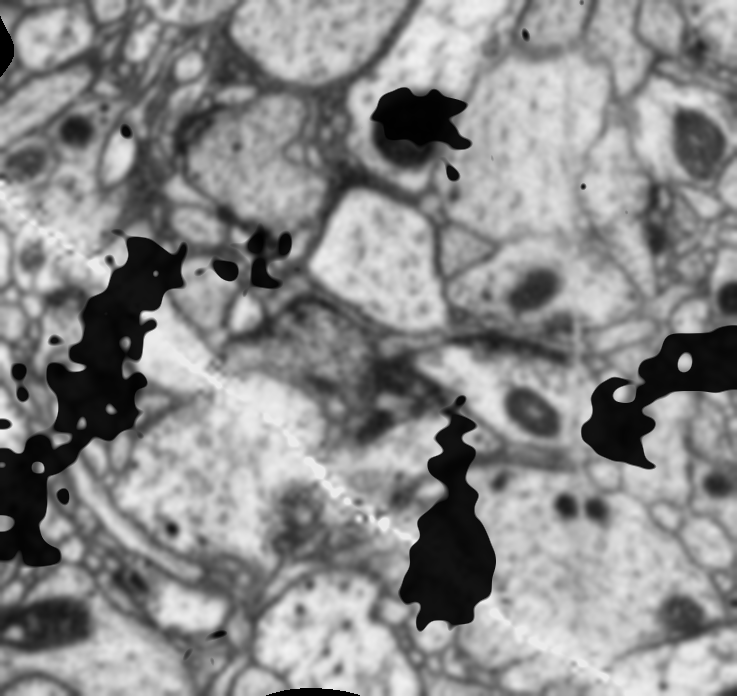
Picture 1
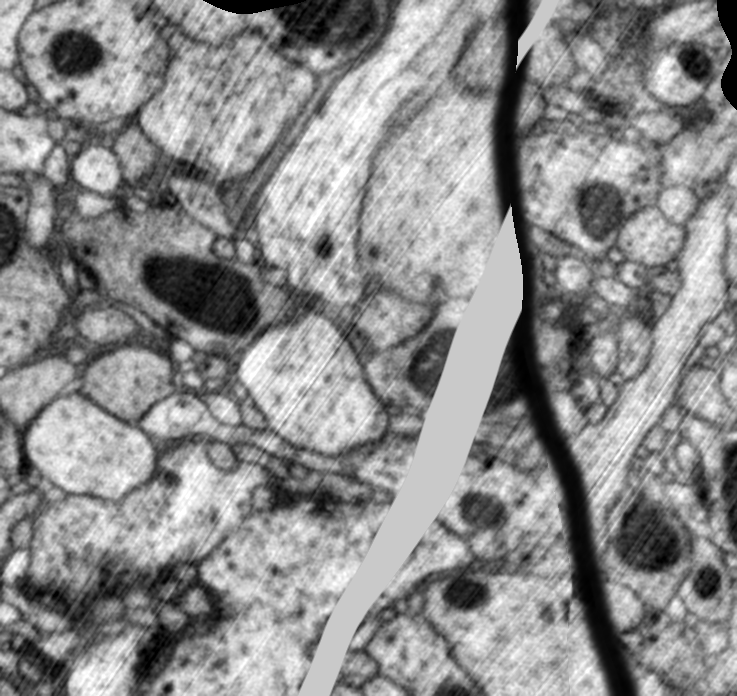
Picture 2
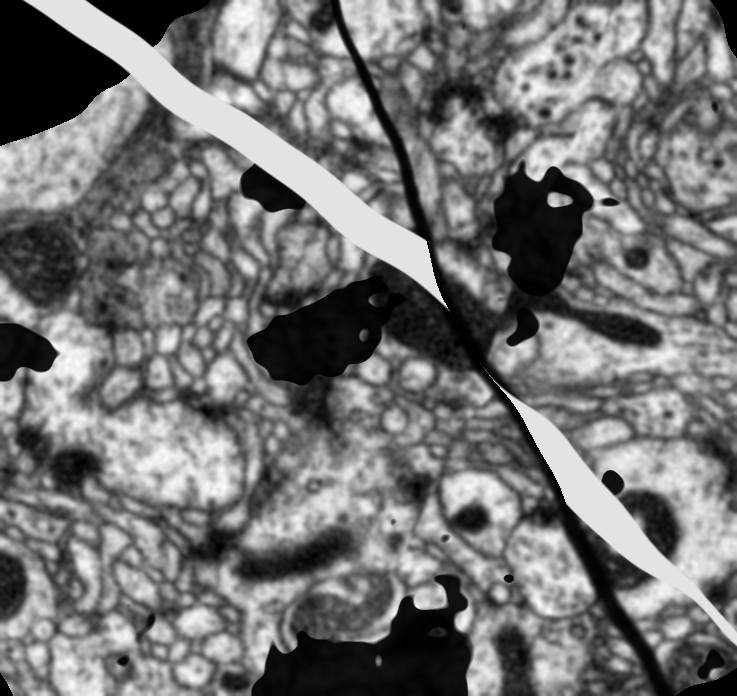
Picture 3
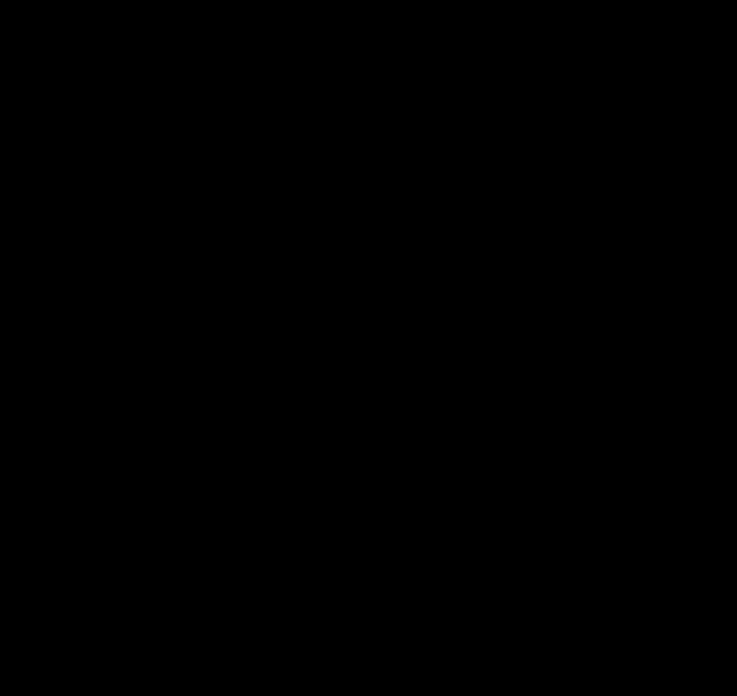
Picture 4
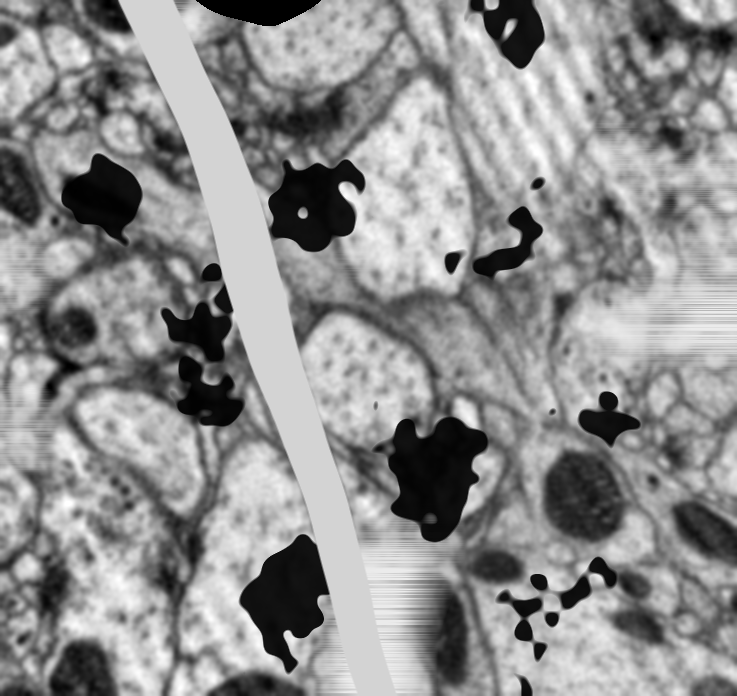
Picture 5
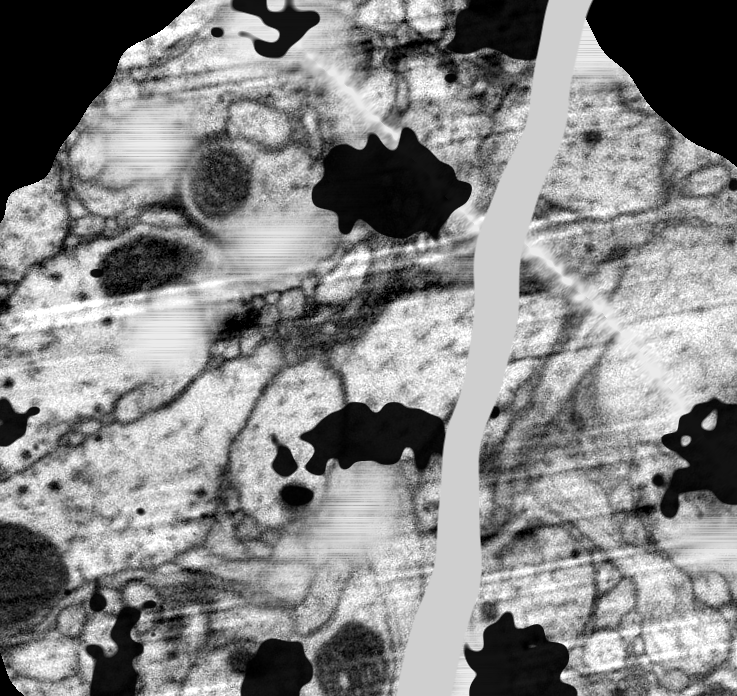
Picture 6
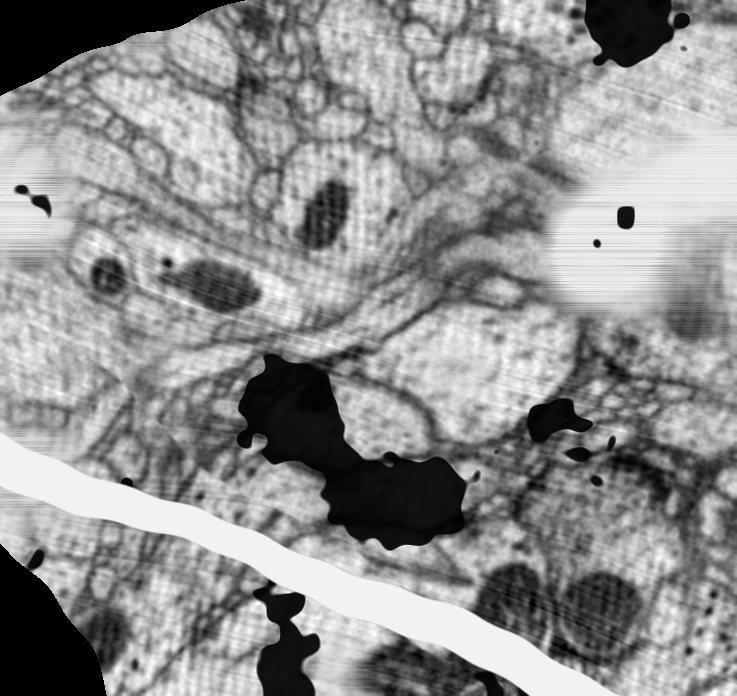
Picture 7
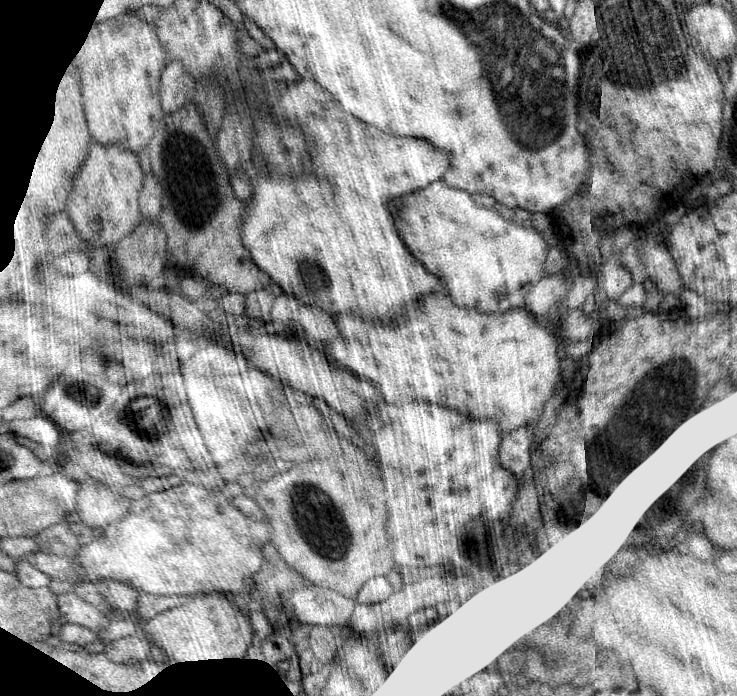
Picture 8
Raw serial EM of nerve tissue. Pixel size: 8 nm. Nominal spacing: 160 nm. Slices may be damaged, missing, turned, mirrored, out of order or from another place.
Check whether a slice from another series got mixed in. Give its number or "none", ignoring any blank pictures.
3

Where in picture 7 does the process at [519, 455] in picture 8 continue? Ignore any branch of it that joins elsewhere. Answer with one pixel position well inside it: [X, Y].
[493, 289]

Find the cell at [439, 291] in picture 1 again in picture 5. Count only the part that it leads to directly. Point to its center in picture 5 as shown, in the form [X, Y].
[374, 392]

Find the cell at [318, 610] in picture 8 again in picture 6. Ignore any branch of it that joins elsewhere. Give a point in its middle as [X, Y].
[611, 610]

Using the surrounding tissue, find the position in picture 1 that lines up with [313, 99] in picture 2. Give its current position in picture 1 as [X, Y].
[412, 5]

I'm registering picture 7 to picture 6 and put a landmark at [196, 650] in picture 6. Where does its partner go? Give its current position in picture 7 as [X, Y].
[133, 409]

